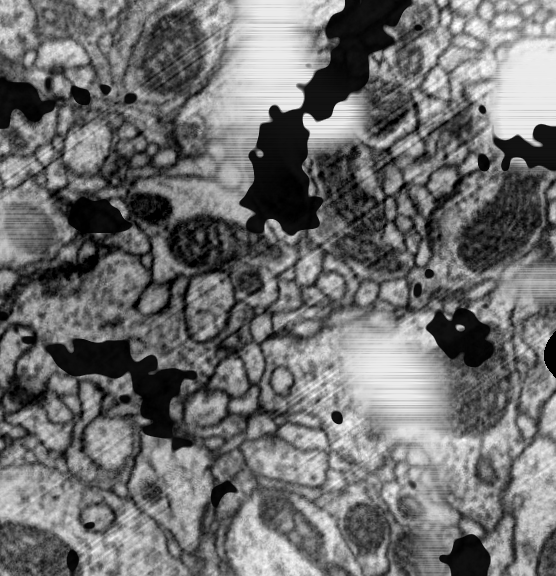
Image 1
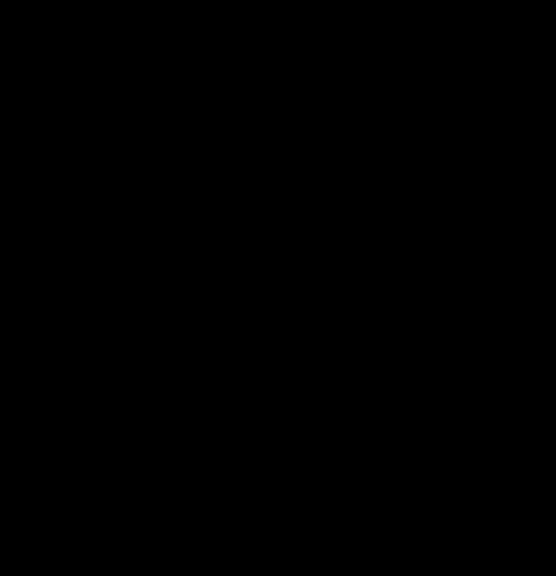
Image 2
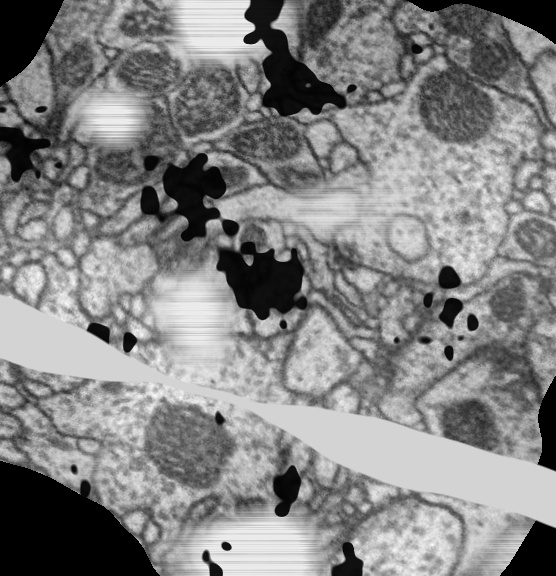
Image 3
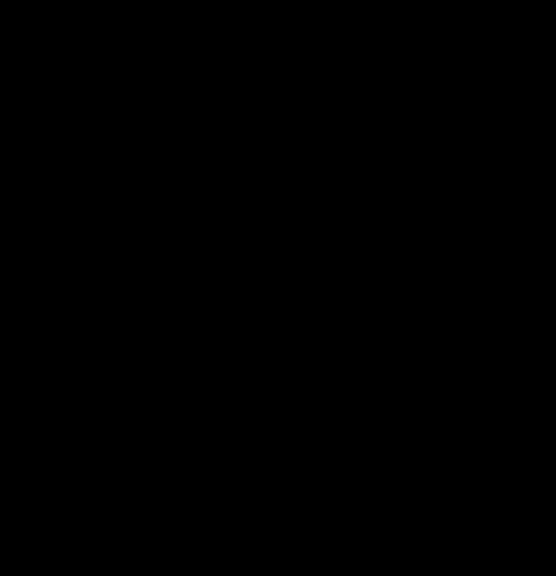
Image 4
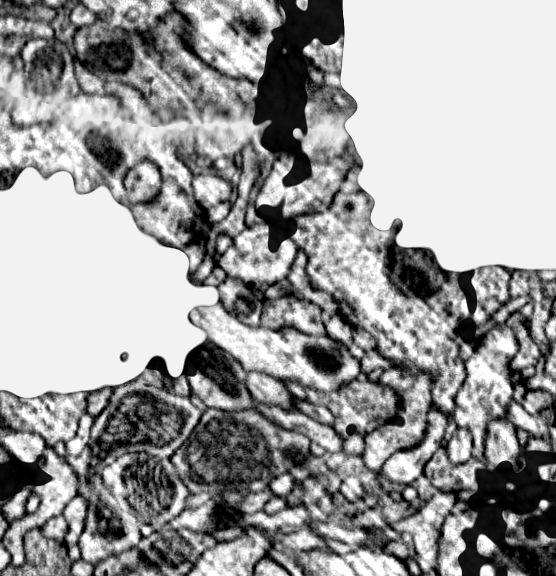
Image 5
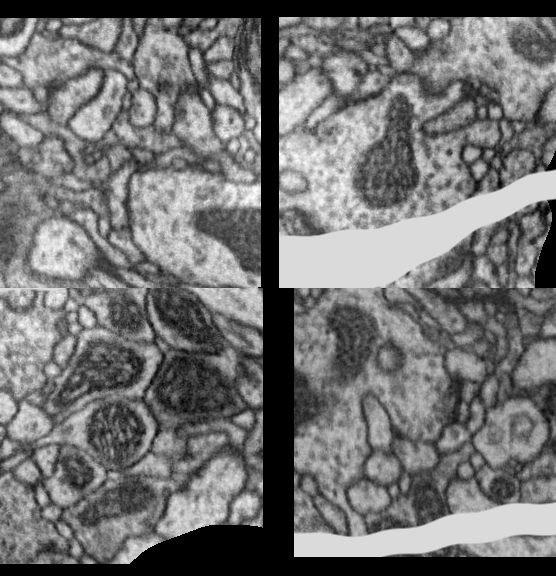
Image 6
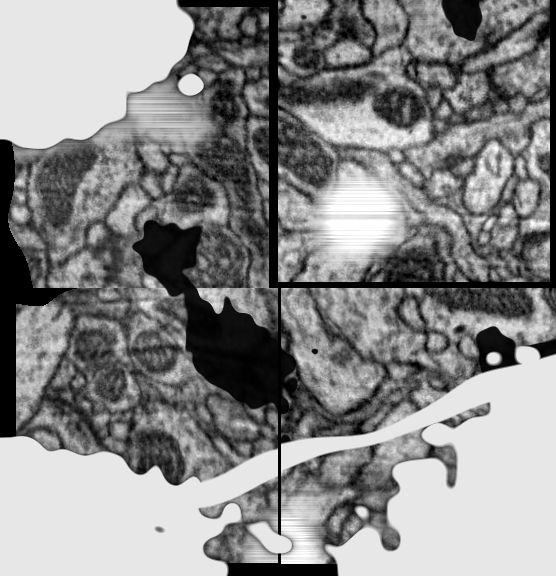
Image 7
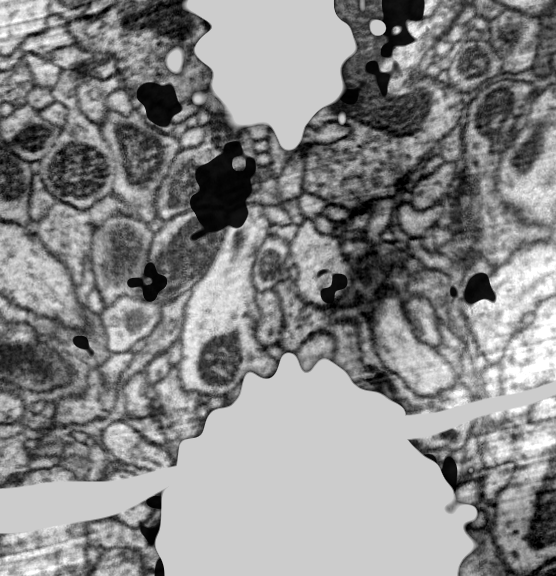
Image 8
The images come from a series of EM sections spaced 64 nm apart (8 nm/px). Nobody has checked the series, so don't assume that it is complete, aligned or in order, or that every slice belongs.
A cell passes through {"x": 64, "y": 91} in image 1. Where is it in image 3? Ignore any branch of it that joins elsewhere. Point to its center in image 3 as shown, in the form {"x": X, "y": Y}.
{"x": 8, "y": 398}

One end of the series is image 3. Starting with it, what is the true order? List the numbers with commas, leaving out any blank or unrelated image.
3, 5, 6, 8, 7, 1

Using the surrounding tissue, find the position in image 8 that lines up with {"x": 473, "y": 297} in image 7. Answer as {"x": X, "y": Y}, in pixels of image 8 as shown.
{"x": 553, "y": 480}

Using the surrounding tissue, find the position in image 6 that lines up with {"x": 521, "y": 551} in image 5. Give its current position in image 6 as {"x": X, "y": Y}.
{"x": 211, "y": 213}

